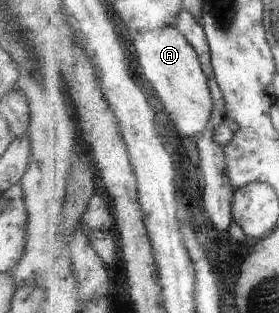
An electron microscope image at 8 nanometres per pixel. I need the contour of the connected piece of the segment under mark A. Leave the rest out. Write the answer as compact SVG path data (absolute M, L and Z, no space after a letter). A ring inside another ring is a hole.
M176 24L162 29L140 33L134 38L136 58L144 69L145 77L152 81L154 89L164 101L163 105L172 115L173 123L182 135L200 137L207 132L215 112L215 98L211 90L211 80L195 46Z

